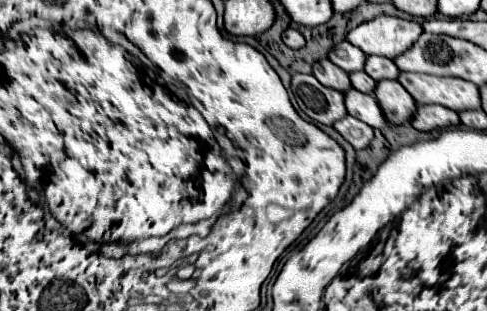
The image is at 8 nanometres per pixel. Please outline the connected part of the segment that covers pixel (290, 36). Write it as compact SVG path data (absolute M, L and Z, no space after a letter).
M287 29L287 31L283 33L283 43L285 43L287 47L291 47L291 49L301 49L301 47L305 47L305 39L303 39L303 35L301 35L297 29Z

